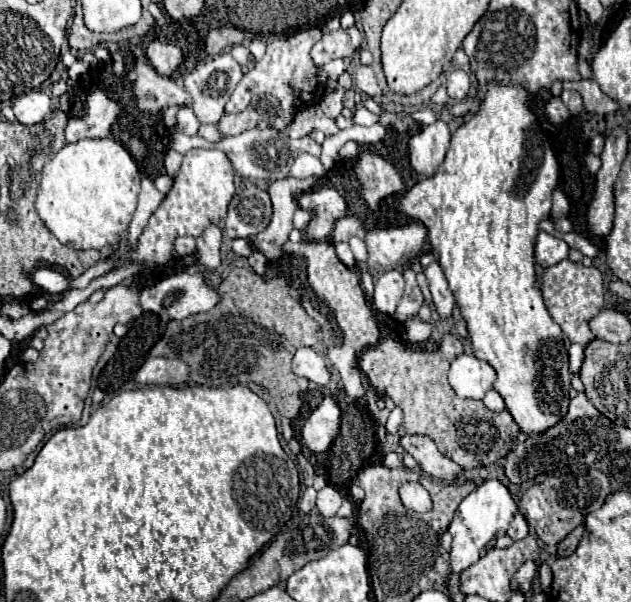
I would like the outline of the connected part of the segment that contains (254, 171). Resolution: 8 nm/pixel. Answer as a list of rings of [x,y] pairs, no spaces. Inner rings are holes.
[[[256,128],[254,130],[246,130],[246,132],[238,134],[238,136],[224,138],[218,144],[210,144],[210,142],[206,142],[200,136],[186,136],[182,132],[176,132],[174,134],[174,148],[178,152],[182,152],[182,154],[188,152],[188,150],[192,150],[192,148],[220,148],[220,150],[224,150],[228,154],[234,170],[242,178],[250,178],[250,180],[258,180],[258,182],[260,180],[272,182],[272,180],[278,180],[278,178],[286,178],[288,172],[290,172],[290,168],[292,168],[292,162],[294,162],[294,158],[298,154],[308,152],[312,156],[320,157],[322,151],[322,146],[318,142],[314,142],[310,136],[300,138],[300,140],[290,140],[290,138],[282,136],[282,134],[278,134],[278,130],[274,130],[274,128],[262,130],[262,132],[256,130]],[[176,138],[180,138],[180,140],[176,140]]]

